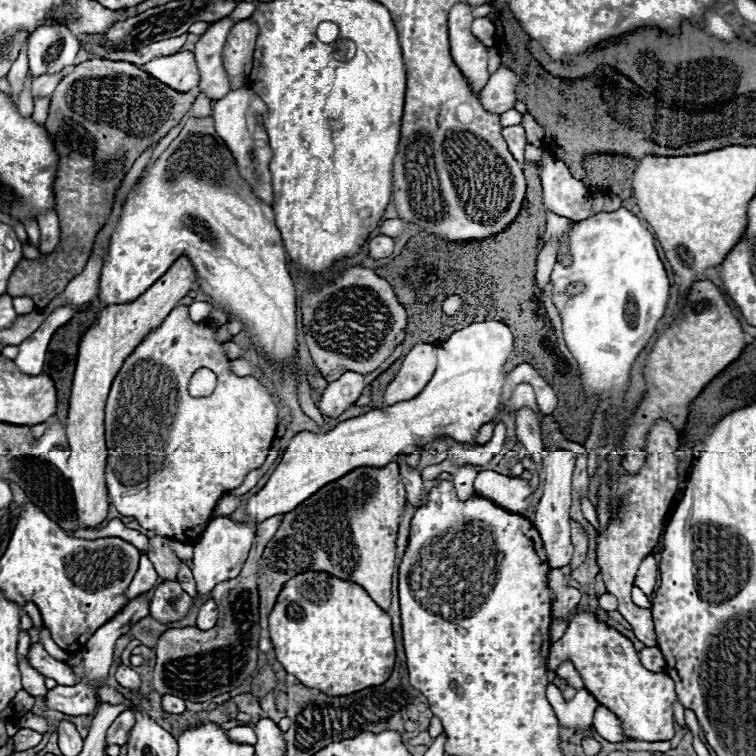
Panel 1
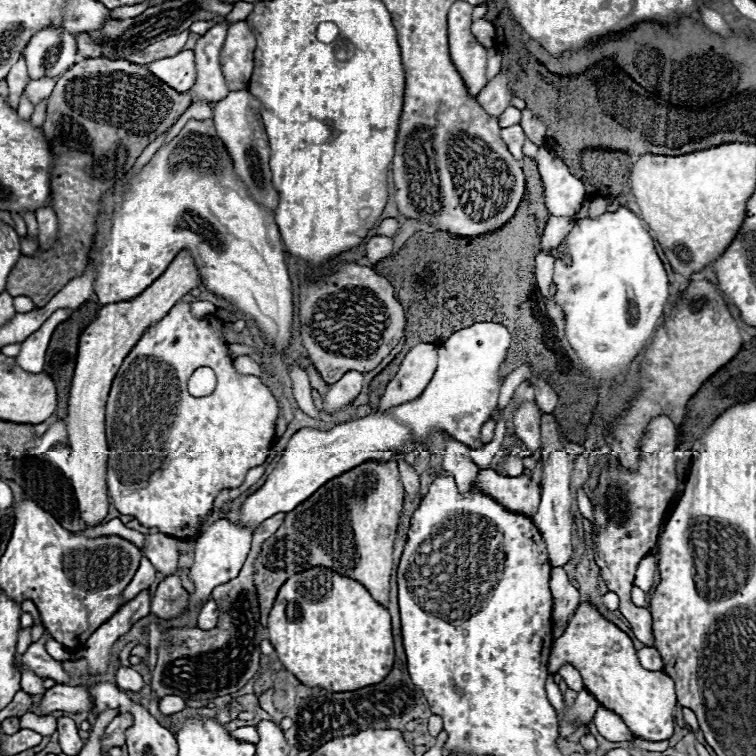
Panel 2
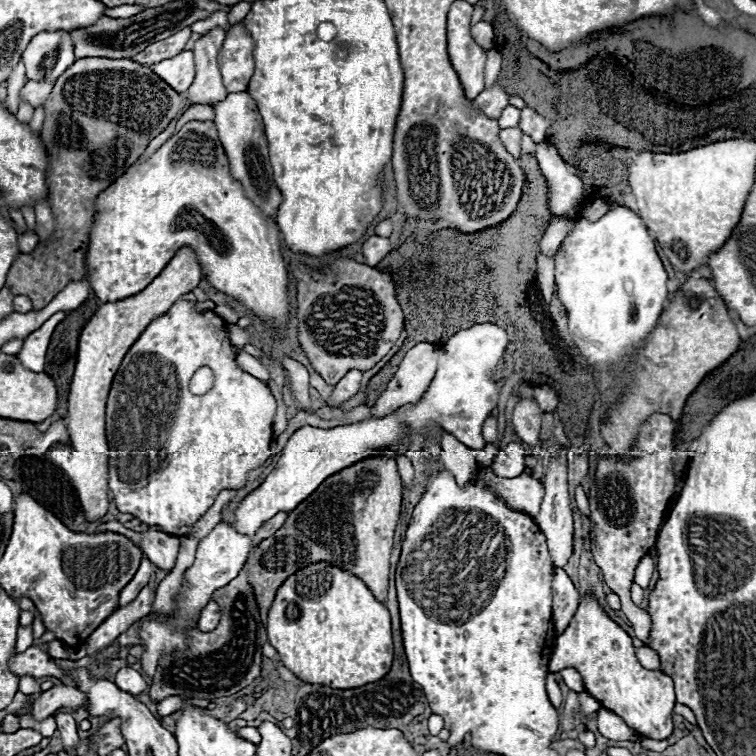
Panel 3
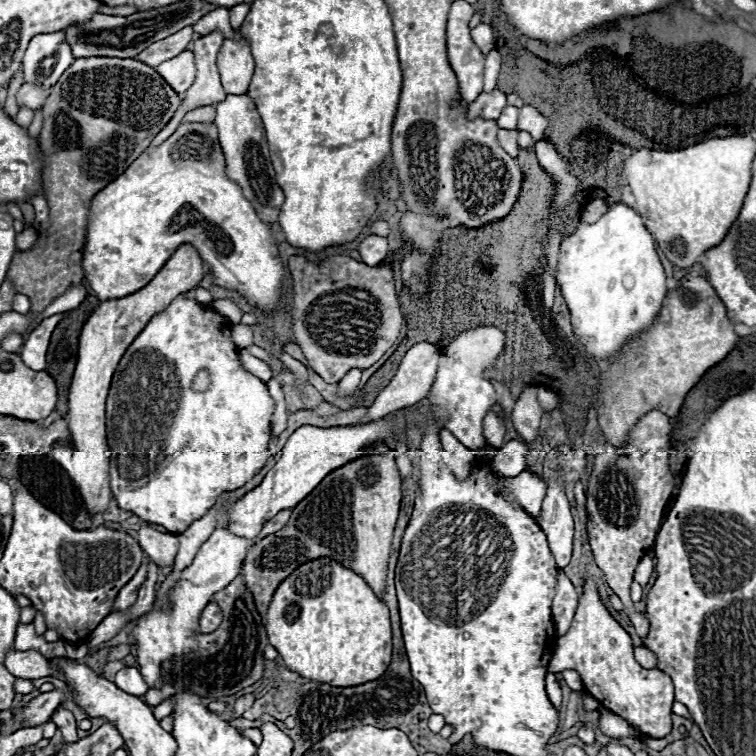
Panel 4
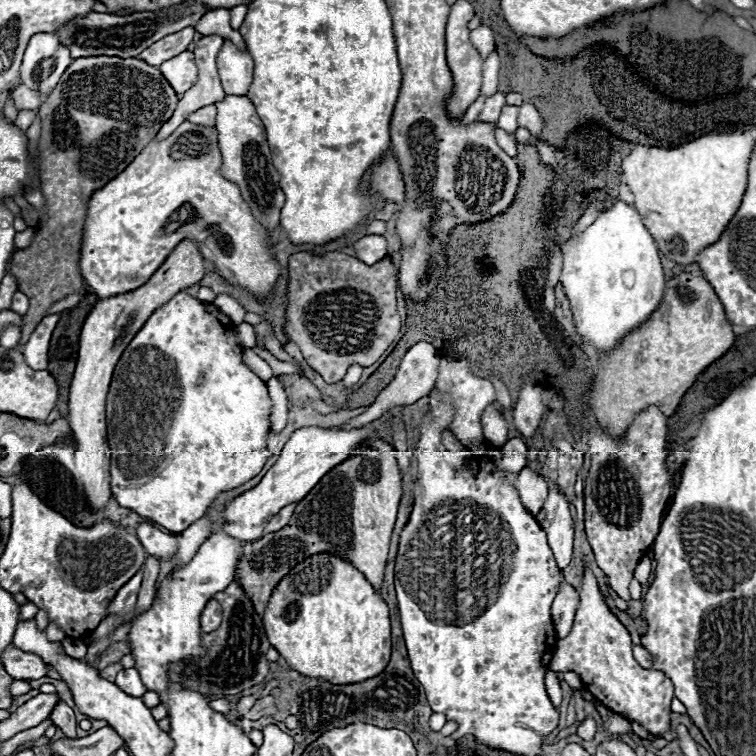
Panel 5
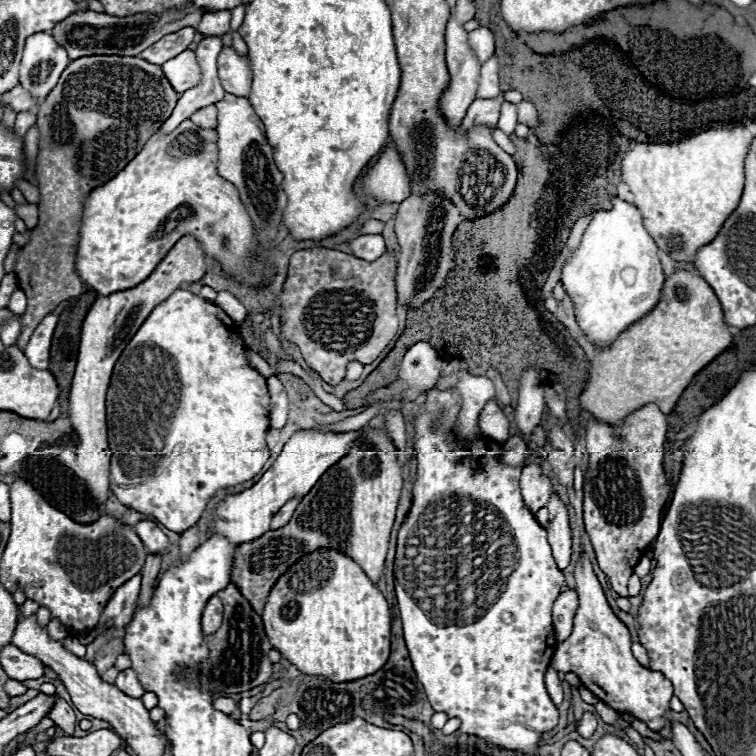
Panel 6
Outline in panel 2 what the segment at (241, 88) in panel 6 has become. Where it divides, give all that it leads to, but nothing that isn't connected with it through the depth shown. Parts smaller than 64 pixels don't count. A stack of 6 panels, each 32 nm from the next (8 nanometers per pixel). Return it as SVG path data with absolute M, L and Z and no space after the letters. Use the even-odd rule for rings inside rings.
M236 22L228 28L228 36L220 52L222 74L226 78L228 90L248 88L248 80L254 70L254 60L252 60L254 46L256 40L252 28L248 28L246 22Z

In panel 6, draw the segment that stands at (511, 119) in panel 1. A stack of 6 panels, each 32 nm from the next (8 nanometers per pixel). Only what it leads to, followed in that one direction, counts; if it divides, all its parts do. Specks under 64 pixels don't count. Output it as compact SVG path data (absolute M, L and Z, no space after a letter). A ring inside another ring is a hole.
M506 100L502 102L498 128L500 128L504 134L512 134L512 132L514 132L514 128L516 128L516 104L510 104L510 102L506 102Z

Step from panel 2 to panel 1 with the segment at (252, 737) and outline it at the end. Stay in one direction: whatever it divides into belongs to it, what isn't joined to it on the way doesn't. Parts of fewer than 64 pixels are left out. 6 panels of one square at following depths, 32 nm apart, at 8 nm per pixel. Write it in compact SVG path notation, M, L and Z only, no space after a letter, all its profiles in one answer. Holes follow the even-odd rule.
M238 726L238 728L232 728L232 730L228 730L228 736L230 736L234 742L248 742L248 744L254 744L254 742L258 740L252 726Z

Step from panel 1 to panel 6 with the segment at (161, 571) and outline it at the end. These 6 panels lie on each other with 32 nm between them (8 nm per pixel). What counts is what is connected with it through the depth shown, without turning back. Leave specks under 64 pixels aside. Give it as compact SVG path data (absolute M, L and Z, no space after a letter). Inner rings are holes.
M140 520L136 524L136 532L140 534L142 542L146 544L146 548L150 552L166 552L166 546L168 546L168 538L166 534L156 526L156 522L152 520Z

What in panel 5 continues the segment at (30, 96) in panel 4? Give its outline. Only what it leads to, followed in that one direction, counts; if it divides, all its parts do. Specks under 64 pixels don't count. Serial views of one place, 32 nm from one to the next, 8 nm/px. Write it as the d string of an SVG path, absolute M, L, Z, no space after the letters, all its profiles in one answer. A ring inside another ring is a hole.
M18 86L12 94L10 94L16 110L38 110L38 106L42 104L42 96L36 94L34 90L28 90L26 86Z

